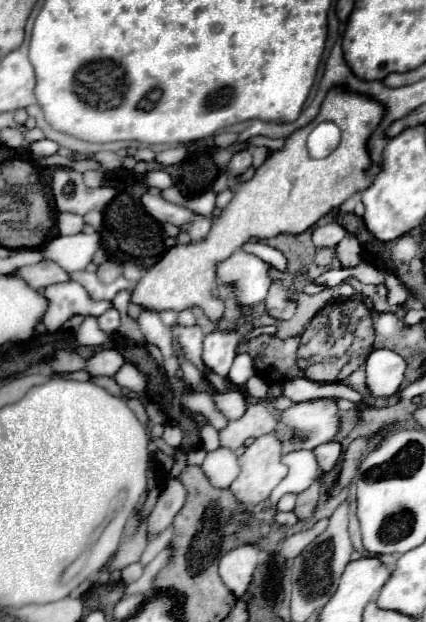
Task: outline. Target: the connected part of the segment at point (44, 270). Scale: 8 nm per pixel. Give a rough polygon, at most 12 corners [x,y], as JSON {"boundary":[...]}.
{"boundary":[[43,260],[17,274],[35,290],[71,280],[59,264]]}

